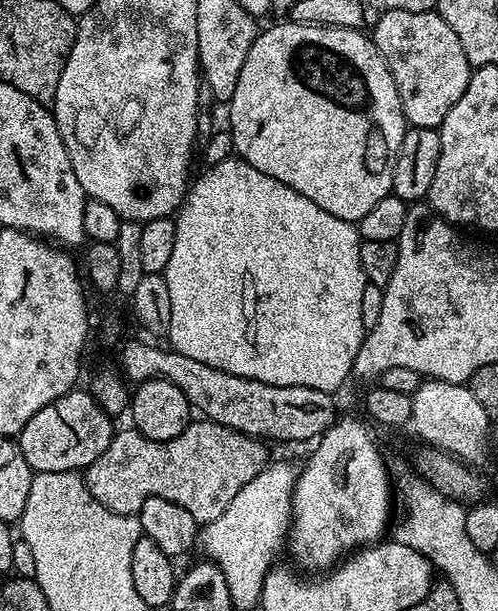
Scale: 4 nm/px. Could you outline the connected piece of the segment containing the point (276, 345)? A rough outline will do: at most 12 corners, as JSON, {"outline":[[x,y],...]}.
{"outline":[[231,156],[192,179],[172,349],[336,392],[354,223]]}

